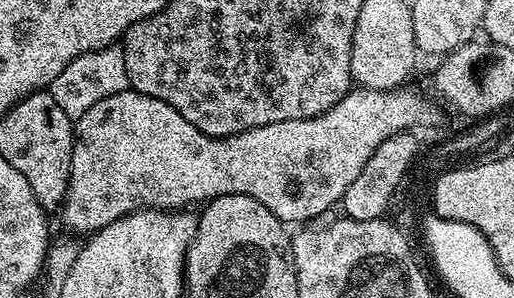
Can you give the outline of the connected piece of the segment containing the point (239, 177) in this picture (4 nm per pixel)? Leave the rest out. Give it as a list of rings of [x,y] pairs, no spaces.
[[[354,87],[343,100],[335,103],[335,107],[318,117],[267,123],[267,127],[255,127],[230,137],[208,137],[199,131],[199,127],[187,123],[175,107],[159,99],[132,91],[107,95],[76,118],[69,190],[65,193],[59,216],[71,232],[92,235],[138,209],[181,211],[193,207],[189,205],[208,203],[219,195],[247,195],[263,203],[263,207],[267,207],[267,211],[274,213],[280,221],[313,223],[321,212],[327,212],[345,196],[347,187],[359,179],[359,171],[367,167],[367,159],[375,155],[379,143],[391,139],[391,135],[414,128],[413,112],[415,106],[405,87]]]

